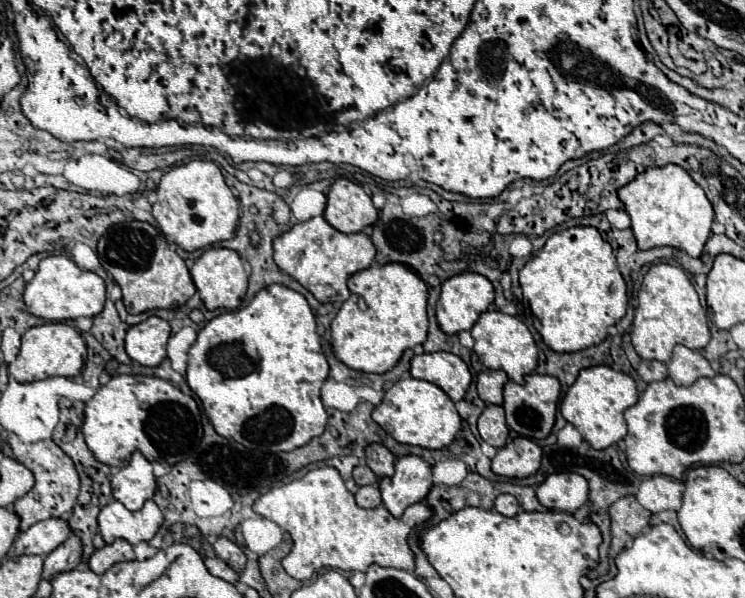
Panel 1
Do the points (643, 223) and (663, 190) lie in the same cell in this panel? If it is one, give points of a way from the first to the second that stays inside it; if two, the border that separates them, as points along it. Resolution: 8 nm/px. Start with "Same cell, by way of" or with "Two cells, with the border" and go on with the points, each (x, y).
Same cell, by way of (647, 205)

